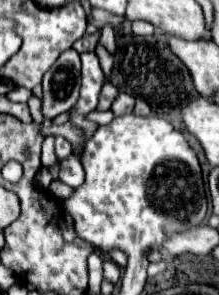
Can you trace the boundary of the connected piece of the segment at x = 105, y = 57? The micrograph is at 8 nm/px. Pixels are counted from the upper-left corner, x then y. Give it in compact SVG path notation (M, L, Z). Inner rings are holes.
M100 43L97 44L95 53L99 58L101 68L105 74L105 81L108 81L113 68L114 57Z

